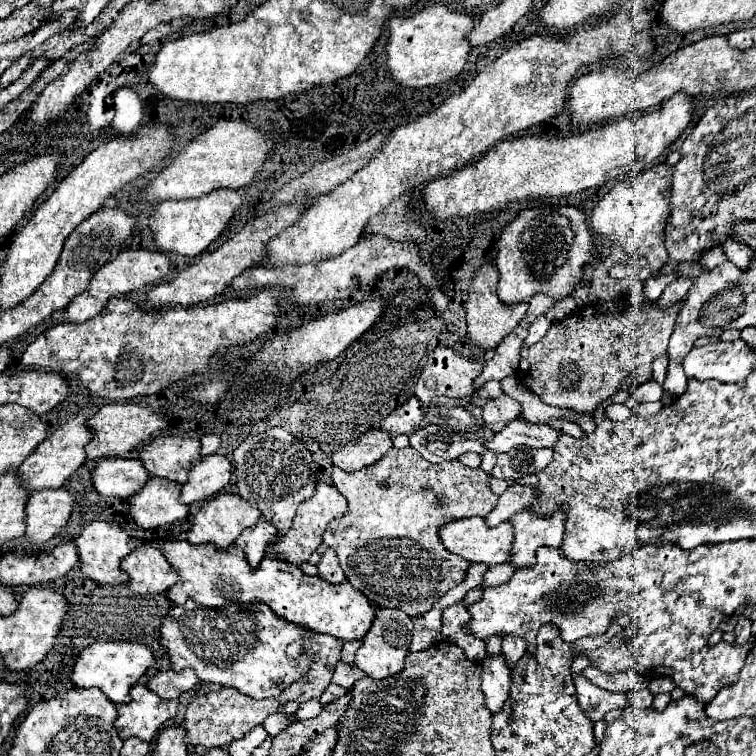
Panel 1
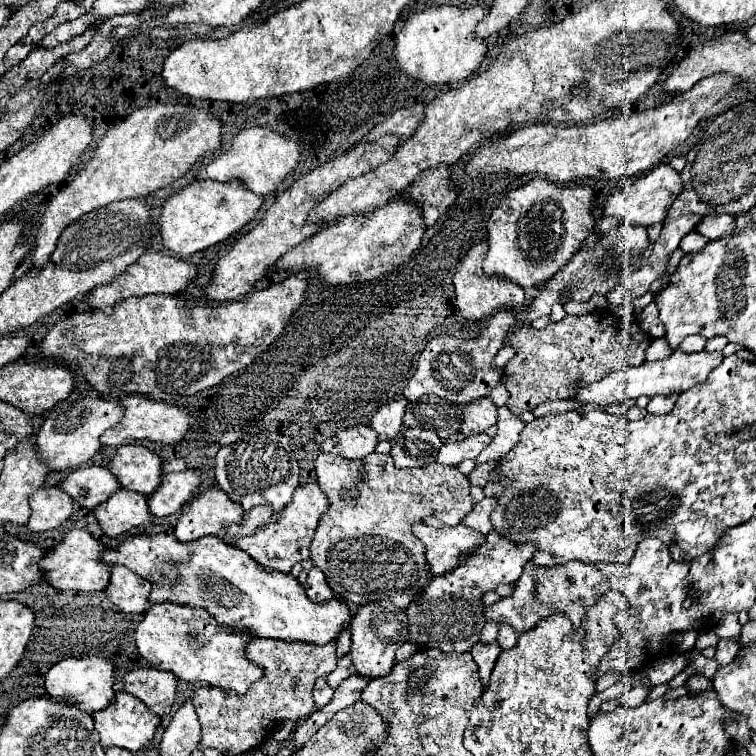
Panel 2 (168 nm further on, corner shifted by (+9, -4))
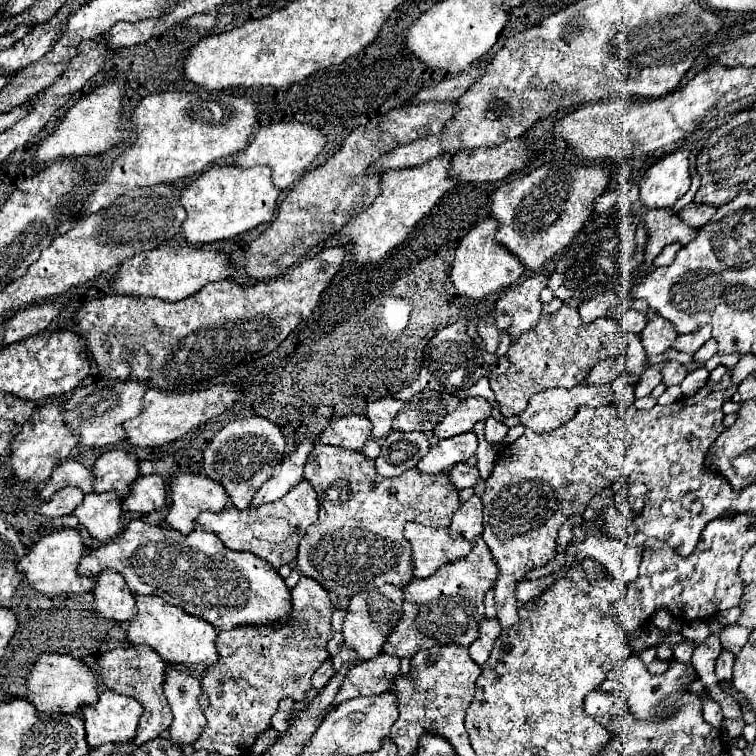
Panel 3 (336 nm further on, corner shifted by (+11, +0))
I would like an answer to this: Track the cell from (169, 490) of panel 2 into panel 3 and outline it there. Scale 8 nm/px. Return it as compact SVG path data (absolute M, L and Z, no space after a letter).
M144 475L144 477L138 477L132 483L130 493L122 499L122 511L124 513L150 513L150 511L160 509L164 503L166 503L166 485L164 485L164 479L160 475Z

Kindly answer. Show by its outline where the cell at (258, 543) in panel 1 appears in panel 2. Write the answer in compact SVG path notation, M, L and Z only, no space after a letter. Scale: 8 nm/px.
M258 505L254 509L250 509L248 513L244 513L242 523L234 523L226 529L224 533L224 541L234 545L234 539L238 537L246 537L246 535L254 535L254 531L266 527L272 521L272 509L268 505Z

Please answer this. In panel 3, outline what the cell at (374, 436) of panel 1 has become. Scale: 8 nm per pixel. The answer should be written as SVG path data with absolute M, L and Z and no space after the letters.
M344 415L340 419L334 419L318 435L318 443L360 451L370 437L370 429L372 425L366 415Z

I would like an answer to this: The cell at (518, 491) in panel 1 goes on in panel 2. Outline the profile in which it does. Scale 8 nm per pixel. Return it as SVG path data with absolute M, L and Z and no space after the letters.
M486 497L484 501L476 503L474 511L462 521L466 527L472 527L476 531L480 531L482 535L490 533L492 531L492 521L490 521L490 513L494 511L494 507L498 505L498 499L496 497Z

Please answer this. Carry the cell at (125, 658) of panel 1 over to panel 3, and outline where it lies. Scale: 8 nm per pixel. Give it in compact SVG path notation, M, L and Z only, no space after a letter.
M40 655L32 665L30 677L26 679L28 701L42 713L76 713L84 705L94 705L98 699L98 681L92 671L70 655Z

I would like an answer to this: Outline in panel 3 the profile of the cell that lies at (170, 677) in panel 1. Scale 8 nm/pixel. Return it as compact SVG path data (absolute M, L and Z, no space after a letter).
M134 645L130 649L114 649L106 655L106 663L100 669L102 675L102 683L112 689L114 693L120 695L128 695L134 697L142 707L144 707L144 715L140 719L138 725L138 733L132 739L132 745L142 745L152 737L158 737L160 733L164 733L170 725L172 725L172 711L168 707L168 701L162 693L162 685L164 685L164 675L166 675L166 663L160 659L160 655L156 655L156 651L148 645Z

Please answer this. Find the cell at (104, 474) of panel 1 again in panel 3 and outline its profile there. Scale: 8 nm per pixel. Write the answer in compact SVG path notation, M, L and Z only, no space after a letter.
M64 461L64 463L60 463L56 469L54 469L54 473L52 473L52 477L48 479L48 483L38 491L38 497L42 499L42 501L48 501L48 499L52 499L52 495L56 493L56 491L60 491L62 487L66 487L66 485L76 485L76 487L80 487L84 493L88 493L88 491L92 491L92 475L90 475L90 471L84 467L84 465L80 465L78 461Z

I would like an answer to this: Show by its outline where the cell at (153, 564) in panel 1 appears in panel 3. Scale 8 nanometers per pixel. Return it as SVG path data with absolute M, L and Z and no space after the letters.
M106 569L96 579L94 587L94 611L104 619L130 621L136 615L134 593L130 593L122 575Z

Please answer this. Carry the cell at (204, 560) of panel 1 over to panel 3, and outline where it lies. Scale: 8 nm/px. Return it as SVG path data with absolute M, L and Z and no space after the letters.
M134 519L126 525L122 535L118 535L118 539L112 539L106 545L90 551L80 561L78 573L82 577L96 577L108 567L124 577L134 595L160 595L168 603L182 607L192 617L204 619L220 631L228 631L240 625L282 623L290 611L290 589L284 585L284 579L278 575L278 571L268 567L268 563L252 553L228 551L224 543L220 543L220 539L212 535L212 531L200 525L196 525L188 535L182 535L172 527L148 525L140 519Z

